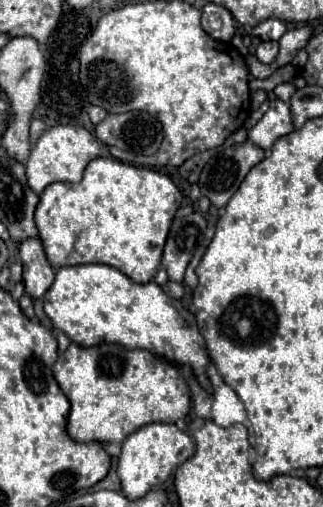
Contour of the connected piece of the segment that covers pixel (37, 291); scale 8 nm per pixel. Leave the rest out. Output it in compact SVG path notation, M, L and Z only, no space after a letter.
M27 239L19 245L19 255L23 263L23 283L31 299L41 299L45 291L53 285L55 271L49 265L43 245L39 239Z

